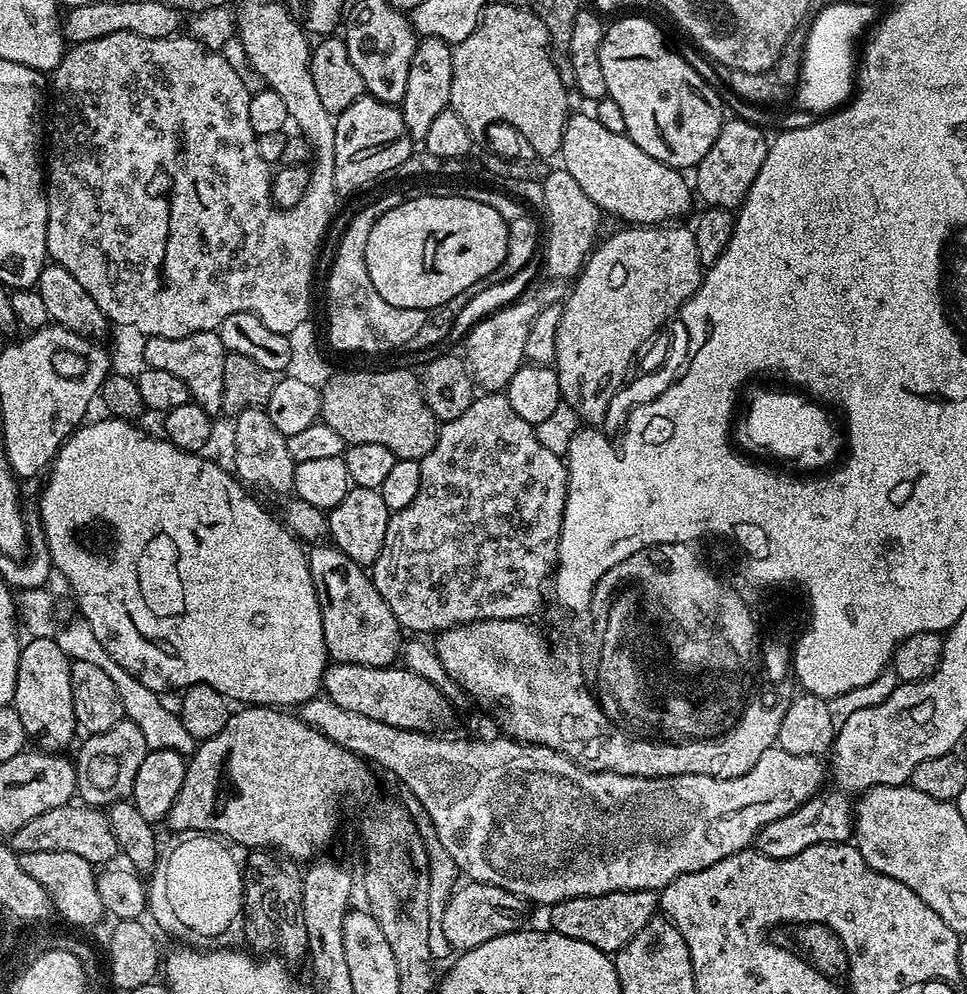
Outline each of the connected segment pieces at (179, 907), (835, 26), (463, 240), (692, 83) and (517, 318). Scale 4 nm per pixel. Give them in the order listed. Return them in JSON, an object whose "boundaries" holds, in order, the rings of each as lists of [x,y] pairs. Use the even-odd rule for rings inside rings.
{"boundaries":[[[[198,836],[181,840],[172,846],[176,856],[170,856],[172,864],[168,864],[168,912],[176,916],[176,922],[165,933],[184,939],[181,941],[191,947],[212,948],[223,941],[222,936],[243,913],[243,871],[211,840],[202,842]]],[[[836,2],[824,7],[805,33],[804,56],[800,78],[794,93],[798,109],[788,113],[781,127],[800,129],[823,115],[839,109],[854,90],[856,53],[854,46],[862,32],[877,21],[875,8],[864,2]]],[[[464,194],[458,196],[416,196],[406,198],[394,210],[386,210],[374,222],[374,230],[370,230],[370,238],[366,241],[366,270],[370,270],[370,282],[374,282],[374,290],[390,302],[390,306],[399,308],[422,308],[431,310],[442,306],[442,302],[450,302],[458,294],[475,289],[475,284],[487,281],[488,276],[506,258],[508,249],[508,227],[494,210],[494,206],[486,206],[486,202],[475,201]]],[[[624,14],[604,30],[604,41],[600,47],[602,74],[606,74],[607,99],[618,102],[622,118],[626,118],[626,135],[650,158],[658,158],[671,168],[695,169],[706,158],[706,150],[714,146],[726,119],[726,107],[717,89],[712,88],[687,64],[675,47],[668,48],[660,28],[652,20],[640,16],[644,14]]],[[[563,287],[544,288],[540,292],[540,300],[532,296],[529,300],[520,300],[509,308],[500,308],[489,314],[485,320],[480,320],[468,332],[468,341],[464,344],[463,359],[468,365],[473,381],[481,384],[484,392],[498,392],[507,389],[510,378],[525,363],[524,350],[526,337],[530,334],[530,326],[534,318],[538,318],[542,305],[555,304],[563,301],[566,296]]]]}

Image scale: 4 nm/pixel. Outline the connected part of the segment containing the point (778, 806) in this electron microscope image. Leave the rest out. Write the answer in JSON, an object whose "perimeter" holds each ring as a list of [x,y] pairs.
{"perimeter":[[[441,738],[440,764],[438,764],[440,766],[440,776],[436,780],[438,782],[436,788],[414,790],[410,793],[410,796],[414,799],[420,796],[420,800],[424,800],[424,804],[428,804],[428,812],[432,812],[432,820],[436,820],[436,828],[440,828],[440,840],[444,840],[444,844],[448,844],[448,852],[452,852],[451,856],[456,856],[456,860],[460,860],[459,871],[463,872],[463,870],[468,868],[464,876],[469,881],[477,884],[493,884],[499,888],[510,890],[510,894],[520,896],[529,905],[545,904],[545,906],[551,906],[575,896],[597,896],[598,894],[629,892],[630,890],[656,892],[661,888],[665,888],[670,882],[674,882],[674,878],[678,878],[682,874],[690,874],[691,872],[702,870],[706,866],[714,866],[714,862],[722,862],[722,858],[733,856],[736,852],[745,851],[755,841],[756,835],[760,833],[762,826],[766,826],[770,822],[790,814],[798,806],[802,806],[807,802],[810,797],[817,795],[826,784],[826,764],[821,757],[790,754],[779,746],[773,746],[766,750],[766,754],[762,754],[762,758],[758,758],[758,762],[754,762],[754,766],[750,770],[746,770],[746,774],[742,774],[738,778],[719,780],[713,776],[678,774],[677,776],[664,776],[664,782],[648,782],[648,784],[640,786],[638,802],[630,804],[628,812],[626,810],[616,812],[614,820],[610,824],[610,822],[604,820],[604,814],[600,814],[600,808],[596,808],[596,806],[594,806],[594,810],[590,810],[588,806],[586,808],[580,806],[580,810],[578,810],[578,806],[574,806],[572,810],[570,808],[566,810],[566,808],[562,808],[558,804],[556,806],[550,804],[552,786],[542,788],[540,784],[544,784],[544,780],[534,776],[534,766],[538,764],[538,758],[542,754],[540,752],[540,744],[524,743],[522,747],[516,748],[518,743],[518,740],[513,740],[510,744],[448,744],[444,738]]]}

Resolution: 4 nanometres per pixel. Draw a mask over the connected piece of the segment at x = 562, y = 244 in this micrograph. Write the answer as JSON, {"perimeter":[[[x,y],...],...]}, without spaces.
{"perimeter":[[[562,166],[553,167],[549,171],[542,182],[542,188],[544,188],[542,224],[546,229],[546,235],[542,240],[544,268],[556,279],[553,281],[564,282],[560,280],[568,279],[571,281],[580,275],[580,269],[584,267],[588,257],[592,255],[592,249],[598,243],[602,213],[598,205],[590,202],[590,198],[586,198],[582,186],[578,186],[578,182],[574,182],[574,177]]]}

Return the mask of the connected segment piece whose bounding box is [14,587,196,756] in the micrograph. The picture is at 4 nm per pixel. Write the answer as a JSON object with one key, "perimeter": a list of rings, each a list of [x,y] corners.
{"perimeter":[[[24,588],[19,589],[14,596],[16,601],[17,617],[19,618],[23,631],[29,637],[50,637],[61,647],[62,652],[66,654],[69,660],[93,663],[94,666],[101,667],[106,674],[113,679],[114,686],[120,699],[122,700],[125,719],[134,722],[142,734],[145,735],[146,744],[150,750],[154,749],[172,749],[183,756],[190,756],[195,751],[196,741],[189,731],[182,726],[179,715],[172,711],[161,701],[161,695],[143,686],[124,667],[119,666],[118,662],[107,653],[102,642],[94,635],[88,623],[76,618],[76,621],[58,627],[54,622],[52,612],[54,610],[54,598],[48,592],[49,589],[43,588]]]}

